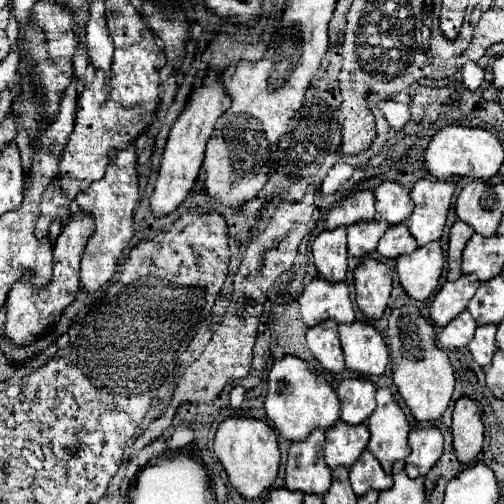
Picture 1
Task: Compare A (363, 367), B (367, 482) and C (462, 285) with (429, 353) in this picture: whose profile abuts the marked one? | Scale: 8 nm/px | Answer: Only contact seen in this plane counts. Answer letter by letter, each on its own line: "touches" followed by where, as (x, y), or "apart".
A: touches (389, 353)
B: apart
C: touches (432, 323)

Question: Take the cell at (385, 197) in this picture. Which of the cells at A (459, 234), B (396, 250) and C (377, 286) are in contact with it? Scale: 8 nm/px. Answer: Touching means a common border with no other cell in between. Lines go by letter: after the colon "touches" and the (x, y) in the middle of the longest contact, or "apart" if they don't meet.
A: apart
B: touches (397, 223)
C: apart

